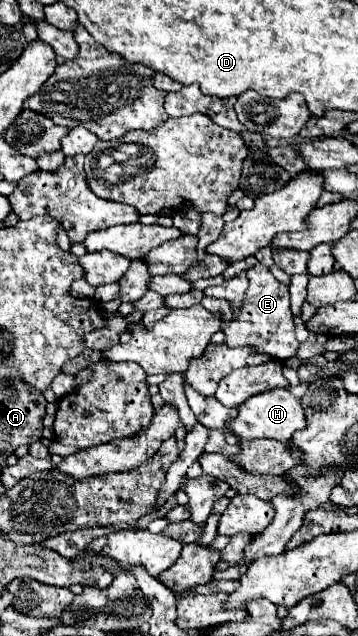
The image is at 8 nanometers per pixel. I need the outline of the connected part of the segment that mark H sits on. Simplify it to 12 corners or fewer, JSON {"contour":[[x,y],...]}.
{"contour":[[287,389],[257,393],[231,431],[241,439],[287,443],[307,427],[301,401]]}

